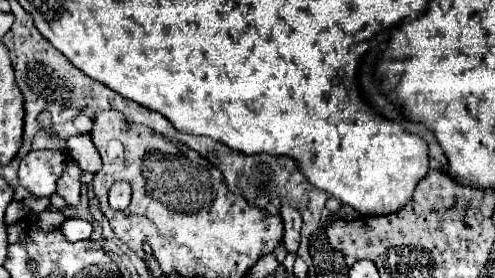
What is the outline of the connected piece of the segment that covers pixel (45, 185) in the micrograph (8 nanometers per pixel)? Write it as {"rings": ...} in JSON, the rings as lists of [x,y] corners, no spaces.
{"rings":[[[32,150],[20,162],[20,184],[34,196],[52,196],[66,164],[68,154],[62,150]]]}

